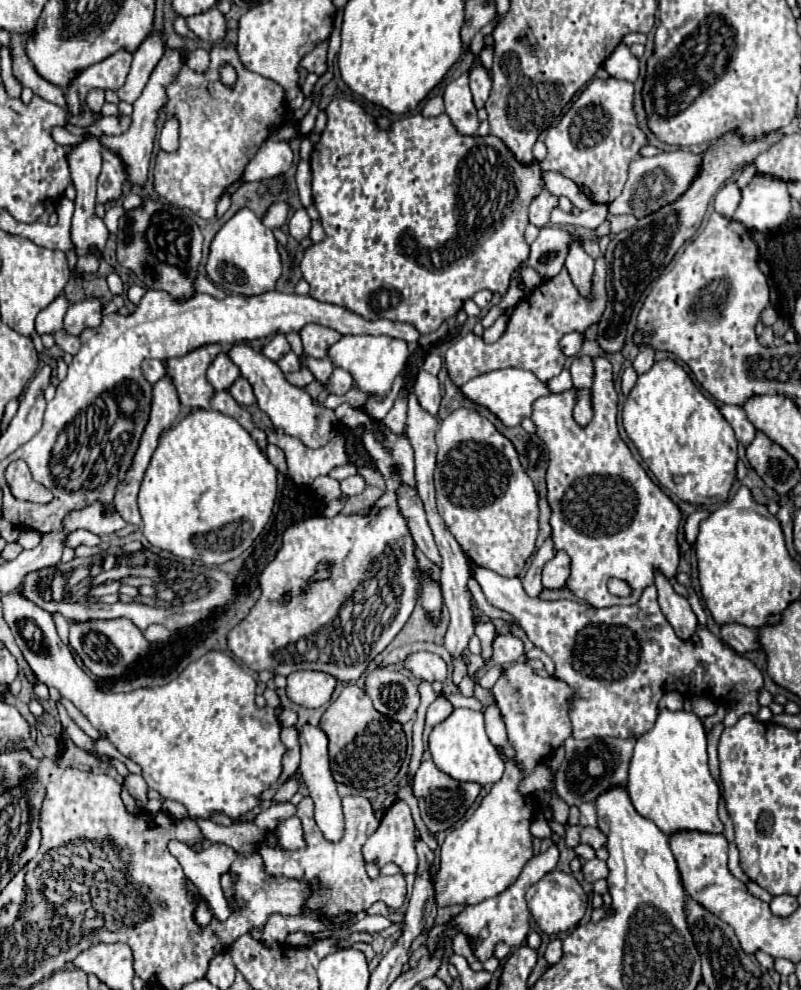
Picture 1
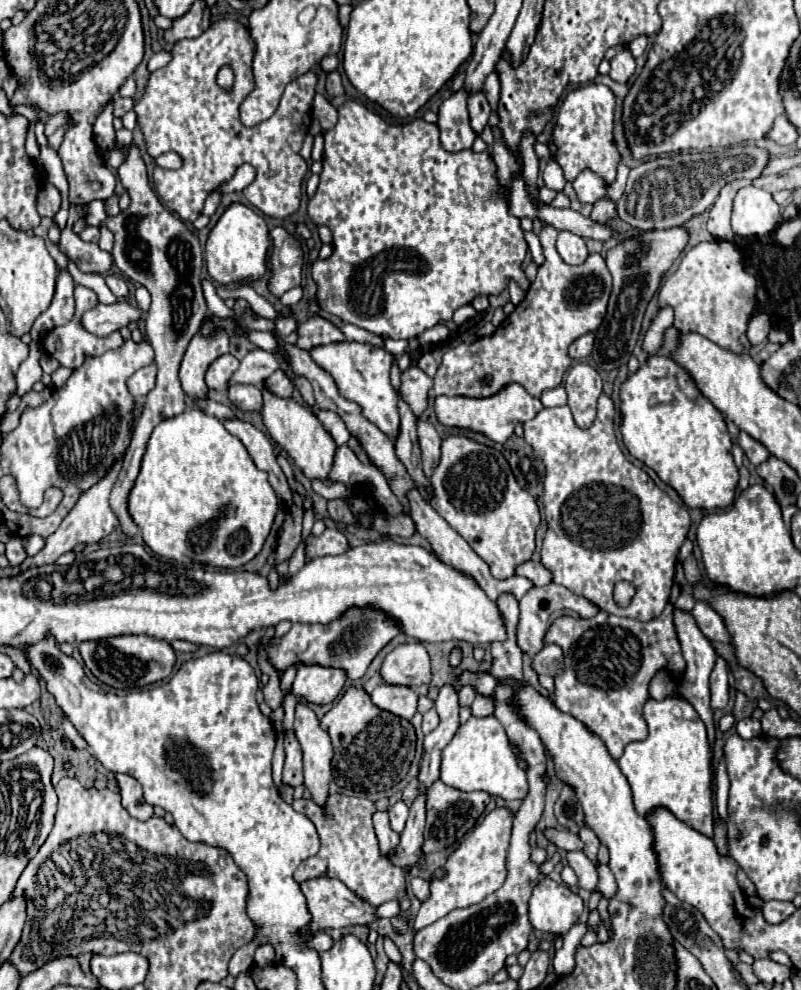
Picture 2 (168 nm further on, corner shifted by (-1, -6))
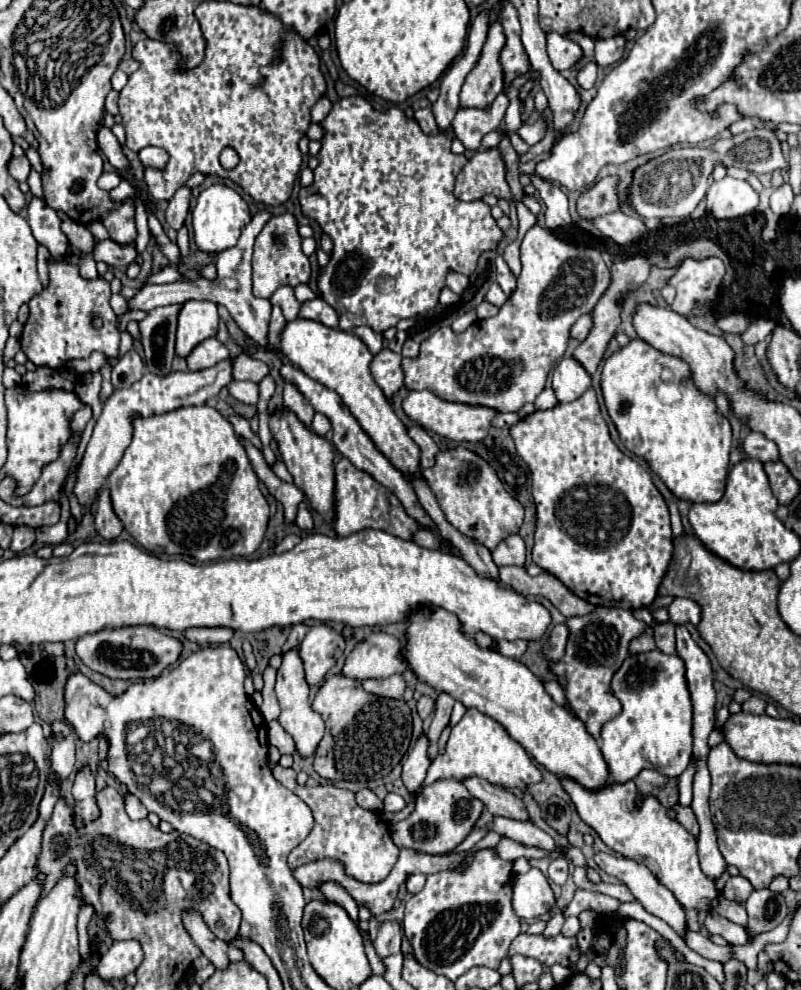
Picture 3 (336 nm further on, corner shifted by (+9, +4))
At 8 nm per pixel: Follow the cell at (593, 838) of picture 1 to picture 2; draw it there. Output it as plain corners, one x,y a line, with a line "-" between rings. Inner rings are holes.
547,828
545,834
561,850
583,850
585,848
581,838
577,834
573,834
573,832
569,832
569,830
551,830
551,828

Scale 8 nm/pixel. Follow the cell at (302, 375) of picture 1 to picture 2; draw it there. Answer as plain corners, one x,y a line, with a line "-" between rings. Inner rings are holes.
283,370
273,372
273,374
265,380
265,384
269,386
269,390
271,390
273,394
277,394
277,396
281,396
281,398
289,398
289,396
293,394
293,382
287,378
287,374
285,374

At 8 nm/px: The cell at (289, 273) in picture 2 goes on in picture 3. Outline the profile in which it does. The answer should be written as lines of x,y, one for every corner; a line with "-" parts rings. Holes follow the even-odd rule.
289,212
281,216
273,216
255,240
253,294
257,298
271,298
271,294
279,286
295,288
297,284
307,284
309,280
311,280
311,264
309,264
309,258
301,252
301,236
299,236
299,226
295,216
-
281,236
285,240
279,240

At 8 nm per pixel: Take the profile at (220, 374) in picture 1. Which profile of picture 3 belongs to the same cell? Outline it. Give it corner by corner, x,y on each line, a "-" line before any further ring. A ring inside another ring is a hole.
207,338
189,352
185,362
187,362
189,370
203,370
203,368
211,368
227,358
229,358
229,350
217,338

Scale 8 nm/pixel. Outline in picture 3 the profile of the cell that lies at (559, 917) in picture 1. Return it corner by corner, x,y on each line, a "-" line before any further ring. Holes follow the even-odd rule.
539,868
513,878
513,910
521,920
535,920
555,906
553,890

